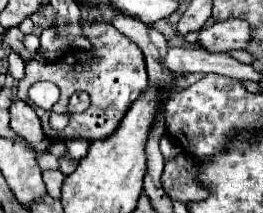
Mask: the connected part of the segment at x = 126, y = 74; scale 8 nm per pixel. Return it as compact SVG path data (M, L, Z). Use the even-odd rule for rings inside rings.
M83 22L83 26L85 26L85 36L91 38L93 50L89 50L89 52L71 50L65 56L61 56L61 58L69 58L69 60L57 60L57 62L49 62L49 64L39 64L37 60L31 60L31 64L25 66L25 78L21 78L17 82L17 98L27 102L37 112L43 132L49 140L55 138L55 132L49 128L49 114L51 112L67 112L67 102L73 92L85 90L91 96L91 106L83 114L71 114L67 128L57 132L57 140L65 142L71 138L85 138L85 140L93 142L93 140L109 138L119 128L119 122L127 114L129 106L143 94L143 90L149 84L145 60L143 60L141 50L137 48L137 44L133 44L127 36L117 32L111 24ZM41 81L57 84L61 88L61 98L53 106L51 112L39 108L27 96L27 90L31 88L31 84Z

